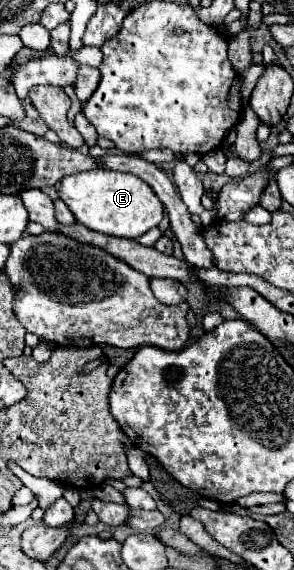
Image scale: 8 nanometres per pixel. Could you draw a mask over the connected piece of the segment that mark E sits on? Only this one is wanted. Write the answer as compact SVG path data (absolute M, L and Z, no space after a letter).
M92 169L92 171L68 175L60 181L58 193L60 193L60 199L74 213L78 223L104 235L136 239L148 229L158 227L158 223L164 217L164 205L156 197L152 187L148 187L140 177L132 173Z

